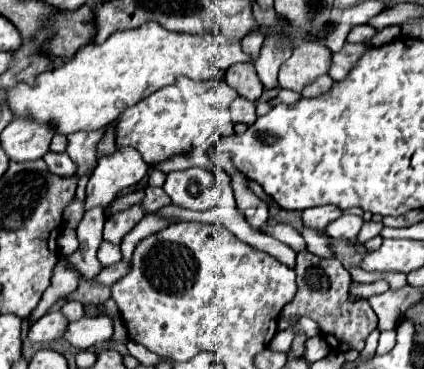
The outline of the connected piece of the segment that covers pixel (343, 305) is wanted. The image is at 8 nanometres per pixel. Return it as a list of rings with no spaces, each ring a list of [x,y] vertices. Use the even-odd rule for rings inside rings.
[[[299,252],[297,254],[297,294],[295,298],[283,306],[281,316],[293,318],[293,316],[309,316],[313,318],[323,338],[329,342],[331,348],[337,350],[363,350],[367,336],[375,330],[375,312],[371,310],[369,302],[349,302],[347,286],[351,284],[349,272],[343,268],[343,264],[337,258],[319,258],[311,252]]]

